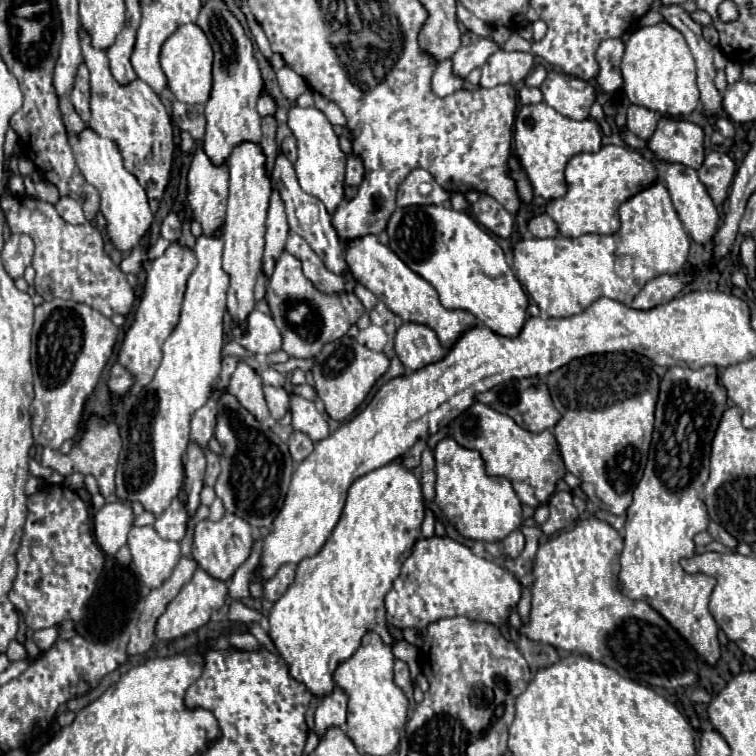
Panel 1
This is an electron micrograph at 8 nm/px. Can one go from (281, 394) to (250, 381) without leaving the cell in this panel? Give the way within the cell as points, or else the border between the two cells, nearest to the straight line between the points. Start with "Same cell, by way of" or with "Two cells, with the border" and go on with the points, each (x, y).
Two cells, with the border (264, 385), (263, 392), (267, 406), (269, 407), (270, 420)

